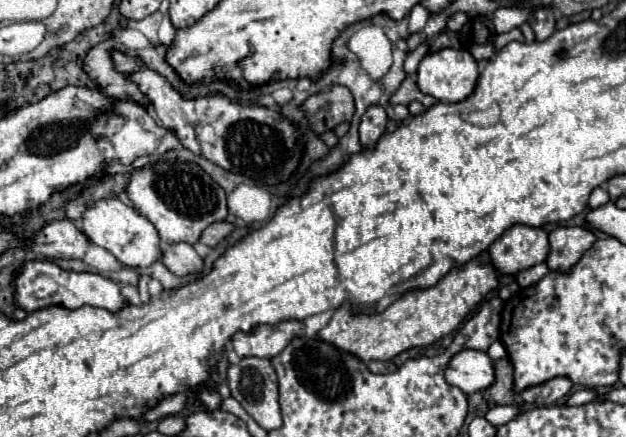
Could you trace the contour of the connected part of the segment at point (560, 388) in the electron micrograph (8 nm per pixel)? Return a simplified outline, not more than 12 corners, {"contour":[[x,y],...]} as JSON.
{"contour":[[567,376],[523,390],[523,400],[551,406],[573,388]]}

